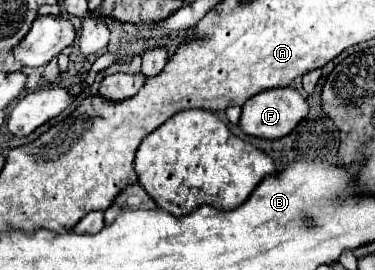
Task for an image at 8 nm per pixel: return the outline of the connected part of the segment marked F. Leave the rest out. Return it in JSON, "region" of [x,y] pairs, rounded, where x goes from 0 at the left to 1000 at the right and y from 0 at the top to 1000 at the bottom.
{"region":[[[741,326],[741,333],[704,333],[683,356],[672,356],[645,393],[645,430],[635,467],[651,496],[704,511],[704,519],[741,519],[763,496],[773,496],[795,452],[821,422],[821,378],[805,363],[805,348],[784,326]]]}

